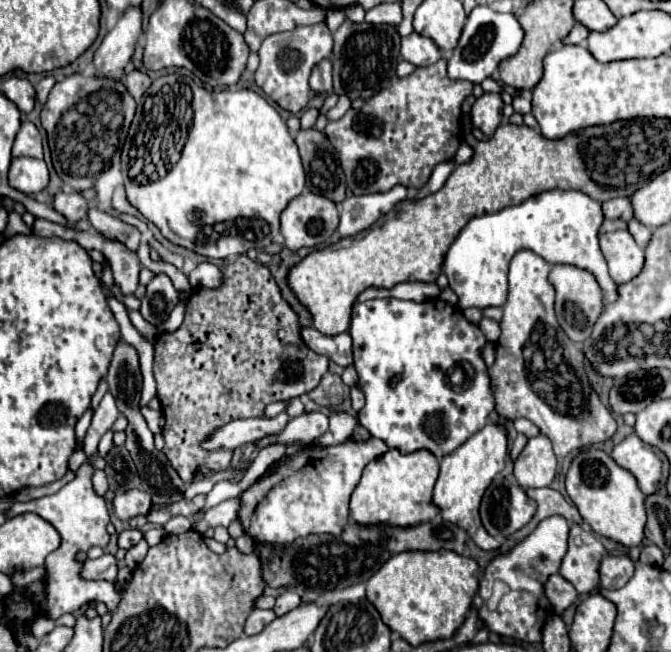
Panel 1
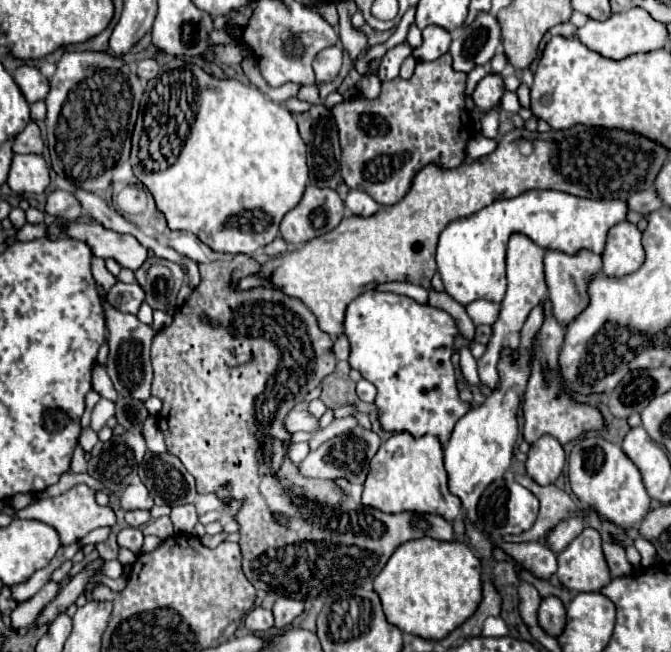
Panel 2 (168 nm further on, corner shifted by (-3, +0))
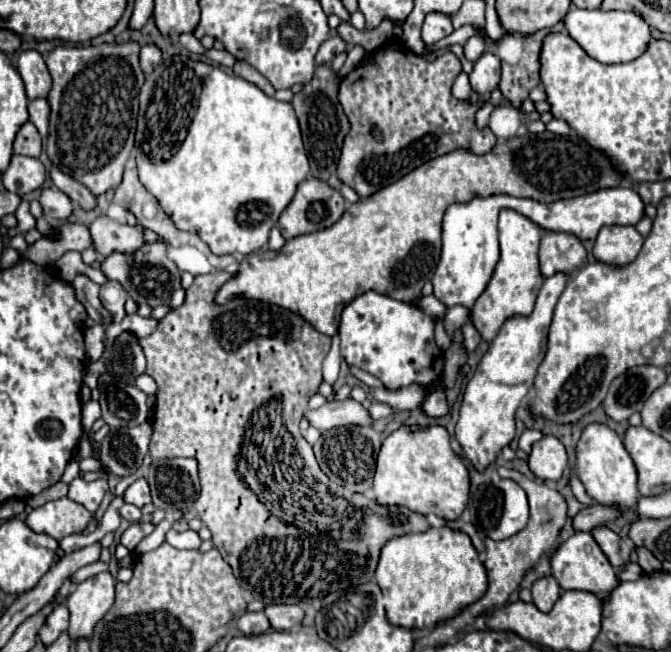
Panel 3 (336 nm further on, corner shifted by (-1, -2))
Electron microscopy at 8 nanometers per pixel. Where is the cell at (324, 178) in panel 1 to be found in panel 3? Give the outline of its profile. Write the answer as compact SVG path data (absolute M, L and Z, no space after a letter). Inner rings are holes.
M325 65L317 67L315 77L305 85L305 89L301 93L293 95L291 105L293 105L299 125L301 125L301 135L303 135L303 145L305 145L305 151L309 157L311 175L321 181L327 181L337 171L343 137L349 131L349 121L337 101L337 79L335 79L333 71Z

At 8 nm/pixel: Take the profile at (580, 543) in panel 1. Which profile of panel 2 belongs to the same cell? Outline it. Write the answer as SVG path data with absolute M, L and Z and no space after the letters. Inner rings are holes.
M587 527L579 537L575 537L559 555L557 555L557 577L559 581L571 589L571 591L599 591L603 585L611 581L609 567L605 563L603 551L601 551L601 535L593 529Z

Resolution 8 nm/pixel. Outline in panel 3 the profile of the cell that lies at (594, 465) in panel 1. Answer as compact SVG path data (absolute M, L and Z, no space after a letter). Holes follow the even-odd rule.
M589 423L581 439L577 443L577 461L575 461L575 473L585 485L585 491L589 497L593 497L599 505L617 507L621 511L627 511L637 505L639 491L637 491L637 469L633 459L623 447L621 437L601 423Z

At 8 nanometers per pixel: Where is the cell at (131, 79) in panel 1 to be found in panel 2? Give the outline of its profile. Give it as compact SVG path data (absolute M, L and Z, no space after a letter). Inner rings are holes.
M143 59L143 61L137 63L137 75L139 75L139 79L143 79L143 81L153 79L153 77L157 75L157 71L159 71L159 65L157 65L155 59Z

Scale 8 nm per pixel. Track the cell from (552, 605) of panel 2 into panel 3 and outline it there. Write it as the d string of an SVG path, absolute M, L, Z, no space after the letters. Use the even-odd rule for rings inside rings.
M543 577L535 581L531 591L533 591L535 607L543 613L549 613L559 599L559 583L555 581L555 577Z

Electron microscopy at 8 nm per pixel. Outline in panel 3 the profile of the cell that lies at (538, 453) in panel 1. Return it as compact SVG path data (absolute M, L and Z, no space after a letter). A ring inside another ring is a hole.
M551 435L533 443L529 455L529 469L543 481L559 481L567 467L567 451L563 443Z

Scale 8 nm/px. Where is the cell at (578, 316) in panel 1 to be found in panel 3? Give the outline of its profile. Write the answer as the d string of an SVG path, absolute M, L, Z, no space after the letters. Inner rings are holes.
M545 231L539 247L539 265L543 277L553 277L557 271L571 275L587 263L583 243L569 233Z

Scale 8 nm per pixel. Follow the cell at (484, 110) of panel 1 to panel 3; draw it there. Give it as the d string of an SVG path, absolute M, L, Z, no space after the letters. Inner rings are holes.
M485 51L485 55L481 55L481 59L475 61L475 67L469 79L471 79L471 89L475 93L489 95L499 85L501 61L491 51Z

